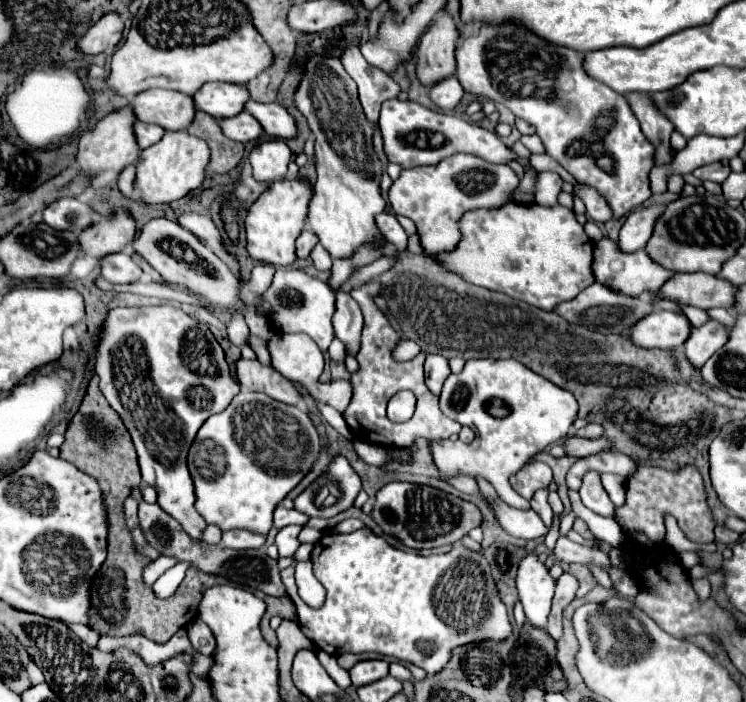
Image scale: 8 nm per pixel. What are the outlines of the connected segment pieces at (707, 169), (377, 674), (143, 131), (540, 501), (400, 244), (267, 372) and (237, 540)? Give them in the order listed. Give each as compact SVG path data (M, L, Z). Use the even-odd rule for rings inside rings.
M710 163L710 165L704 165L704 167L698 167L694 169L694 177L698 177L700 181L716 181L716 183L722 183L724 177L730 175L730 169L726 165L720 165L720 163Z
M374 659L374 661L360 661L350 669L352 685L368 685L378 679L384 679L388 675L388 661L384 659Z
M136 121L136 123L132 125L132 129L134 129L134 135L136 135L136 143L138 143L138 147L140 147L140 149L144 149L144 147L150 147L150 145L158 143L158 141L162 139L162 135L166 133L164 129L156 127L156 125L140 123L140 121Z
M539 489L532 499L532 509L542 517L542 521L546 523L546 527L550 527L553 522L553 511L548 503L548 491Z
M380 213L376 217L376 225L380 229L380 233L386 237L386 241L394 243L398 249L406 249L406 231L402 229L402 225L396 221L396 217L392 213Z
M240 359L236 363L236 375L238 375L238 381L242 387L246 387L250 391L266 393L268 397L272 397L280 403L300 405L300 401L302 401L300 393L292 385L292 381L282 377L276 369L264 367L258 359L254 359L254 361Z
M232 529L222 533L222 543L224 547L230 549L258 549L266 543L266 537L262 533L252 533L244 529Z

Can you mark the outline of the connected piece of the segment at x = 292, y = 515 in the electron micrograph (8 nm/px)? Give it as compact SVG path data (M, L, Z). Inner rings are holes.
M276 507L274 511L274 525L278 529L286 527L286 525L306 525L308 517L296 509L284 509L284 507Z

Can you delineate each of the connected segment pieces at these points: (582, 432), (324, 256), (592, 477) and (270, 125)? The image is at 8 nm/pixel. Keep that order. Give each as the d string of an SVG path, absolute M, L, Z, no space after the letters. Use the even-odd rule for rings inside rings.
M590 423L584 429L578 429L574 435L576 437L584 437L584 439L598 439L602 435L602 427L596 425L596 423Z
M318 243L310 253L310 258L316 269L320 271L330 270L332 266L332 259L330 254L324 247Z
M586 473L584 475L584 481L582 481L582 487L580 487L580 497L582 497L582 503L592 509L594 513L600 513L600 515L606 515L606 517L614 518L615 506L608 493L604 491L602 483L600 483L600 473Z
M248 101L244 105L244 111L250 113L268 135L274 137L294 137L296 135L296 123L292 115L278 103L258 103Z

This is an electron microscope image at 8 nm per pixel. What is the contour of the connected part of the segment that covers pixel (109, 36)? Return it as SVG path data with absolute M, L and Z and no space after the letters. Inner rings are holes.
M108 13L100 21L96 21L76 43L76 51L84 55L100 55L112 53L122 39L124 21L118 13Z

